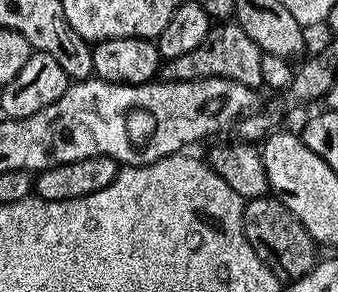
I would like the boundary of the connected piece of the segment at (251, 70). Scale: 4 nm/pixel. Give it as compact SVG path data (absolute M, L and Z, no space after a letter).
M234 21L209 26L206 41L202 41L198 49L190 49L190 53L182 53L182 57L163 60L158 75L166 83L195 79L229 79L253 89L264 87L260 46L250 37L246 37L246 33L242 33L242 29Z

